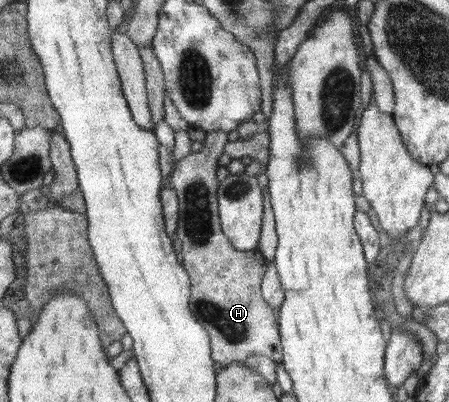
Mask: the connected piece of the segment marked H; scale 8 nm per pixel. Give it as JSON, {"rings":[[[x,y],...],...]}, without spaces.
{"rings":[[[210,131],[203,140],[205,146],[200,151],[192,151],[185,158],[175,164],[172,173],[172,185],[176,190],[180,202],[180,219],[177,231],[181,241],[181,259],[191,279],[193,293],[191,303],[197,320],[204,324],[211,335],[213,347],[213,360],[223,366],[230,362],[243,362],[249,356],[264,356],[280,363],[281,335],[278,335],[280,327],[276,327],[274,313],[269,304],[261,295],[261,279],[265,273],[266,261],[256,249],[240,251],[230,243],[229,237],[221,226],[221,211],[219,210],[218,190],[221,182],[218,181],[218,159],[225,154],[228,143],[228,135],[225,131]]]}

